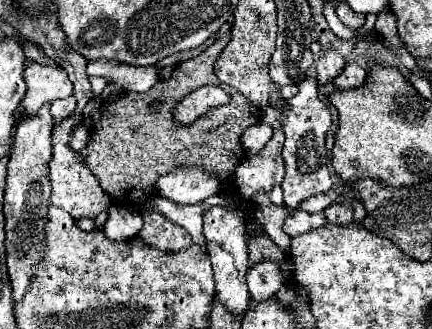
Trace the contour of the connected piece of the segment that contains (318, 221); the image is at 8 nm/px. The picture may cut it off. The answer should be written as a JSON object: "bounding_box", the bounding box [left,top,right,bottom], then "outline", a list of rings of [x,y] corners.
{"bounding_box":[284,211,326,237],"outline":[[[294,211],[286,217],[284,221],[284,233],[290,237],[300,235],[300,231],[308,231],[308,229],[316,229],[320,225],[326,223],[323,211],[317,213],[308,213],[306,211]]]}

